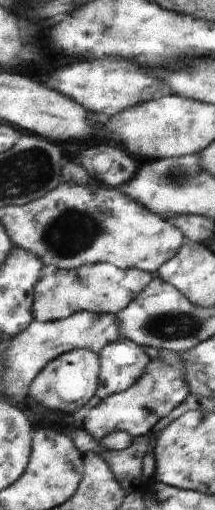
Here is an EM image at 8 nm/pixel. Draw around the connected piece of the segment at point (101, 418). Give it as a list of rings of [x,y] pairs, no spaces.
[[[167,349],[158,350],[158,357],[150,360],[145,373],[142,374],[142,377],[132,387],[129,387],[126,391],[109,395],[108,398],[102,399],[98,405],[88,411],[88,415],[86,415],[84,423],[82,423],[82,428],[90,433],[98,444],[101,443],[106,435],[110,435],[113,431],[130,433],[132,437],[141,437],[148,434],[161,419],[164,419],[170,411],[176,409],[189,397],[190,388],[187,379],[187,367],[184,367],[186,360],[185,363],[182,363],[181,355],[181,353],[168,351]]]

